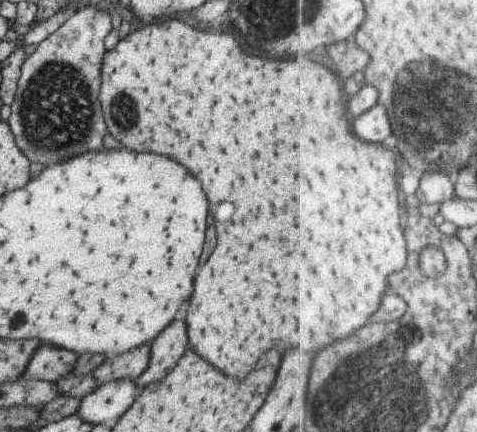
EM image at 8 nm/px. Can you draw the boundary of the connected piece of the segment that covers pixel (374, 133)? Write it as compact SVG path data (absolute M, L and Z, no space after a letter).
M379 102L355 120L357 135L371 142L385 141L393 134L393 129L395 128L389 109Z

